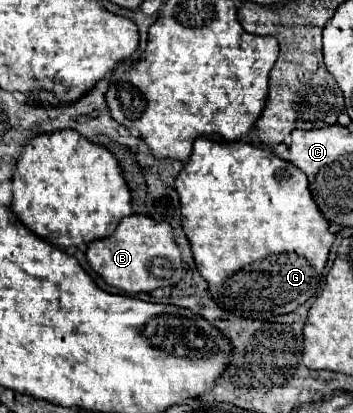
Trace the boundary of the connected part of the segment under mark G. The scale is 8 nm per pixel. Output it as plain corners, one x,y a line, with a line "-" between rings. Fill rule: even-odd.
205,135
199,137
193,145
193,153
189,157
189,161
185,163
183,171
179,173
177,181
175,181
175,189
179,193
181,199
181,217
183,217
183,227
185,233
191,241
191,249
193,249
193,257
195,257
195,265
201,273
201,277
209,283
209,291
213,295
213,299
217,301
219,307
233,311
239,317
247,317
247,319
263,319
263,321
271,321
275,315
283,315
283,313
291,313
295,311
299,305
303,305
309,297
313,297
319,287
321,287
321,277
323,277
323,269
327,263
327,255
329,249
335,241
335,233
329,231
329,221
325,219
325,215
321,213
321,209
317,207
311,191
309,191
309,181
307,175
295,167
293,163
279,159
275,153
255,147
251,143
243,143
243,141
223,141
219,135

